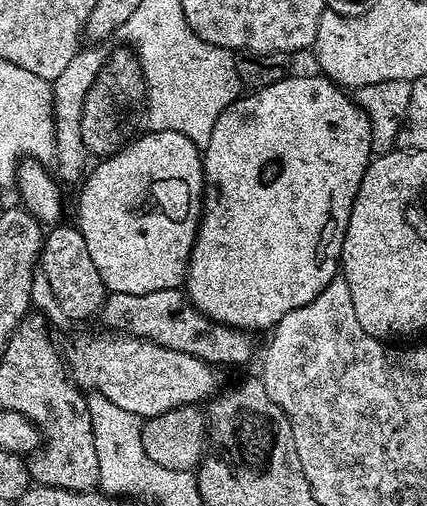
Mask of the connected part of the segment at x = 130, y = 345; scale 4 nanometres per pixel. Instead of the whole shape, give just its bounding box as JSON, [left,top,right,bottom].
[64,333,223,420]

